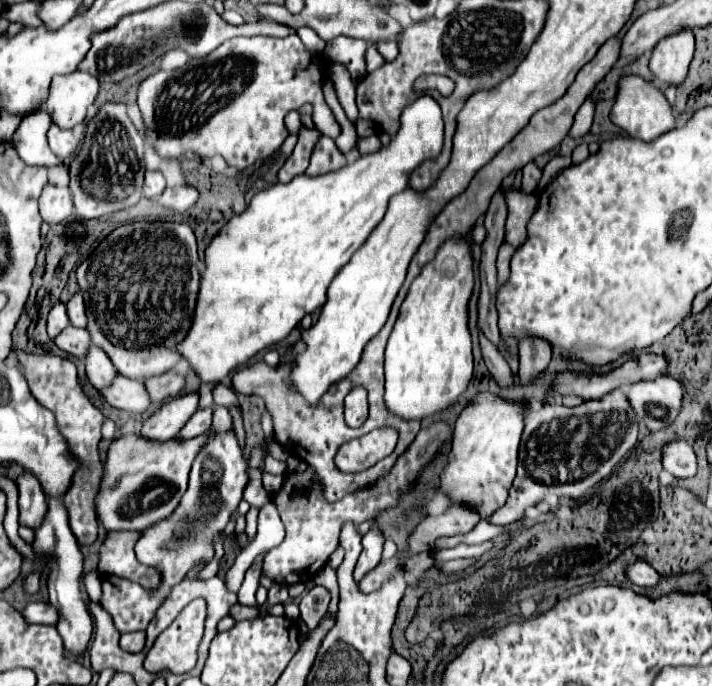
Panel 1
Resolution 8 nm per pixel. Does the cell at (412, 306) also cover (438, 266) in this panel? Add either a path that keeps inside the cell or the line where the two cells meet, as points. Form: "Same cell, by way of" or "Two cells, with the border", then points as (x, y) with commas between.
Same cell, by way of (417, 298)

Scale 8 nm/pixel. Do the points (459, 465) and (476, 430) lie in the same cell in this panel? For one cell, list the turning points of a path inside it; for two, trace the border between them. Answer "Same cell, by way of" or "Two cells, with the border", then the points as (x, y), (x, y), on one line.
Same cell, by way of (466, 448)

